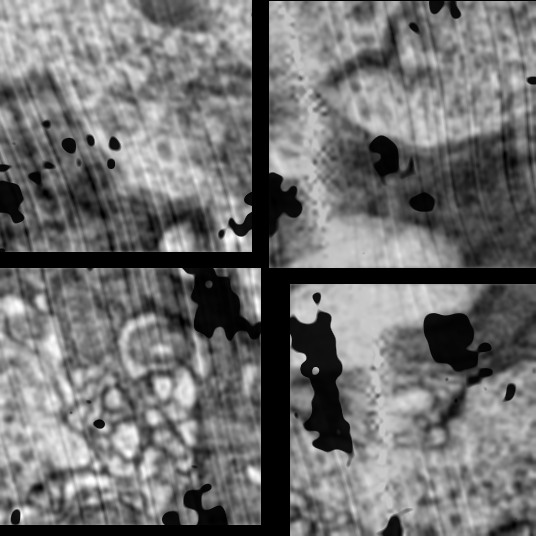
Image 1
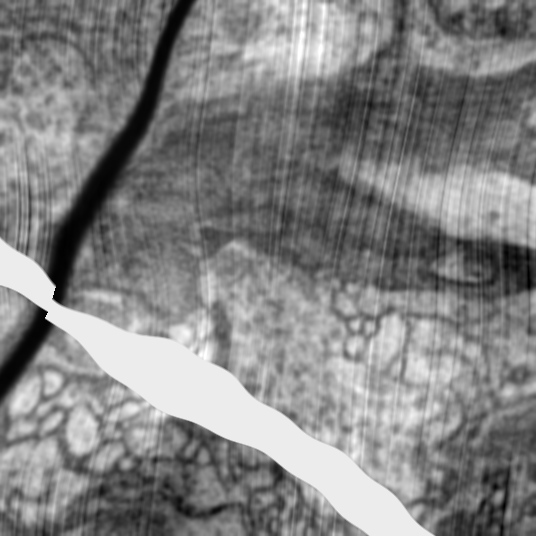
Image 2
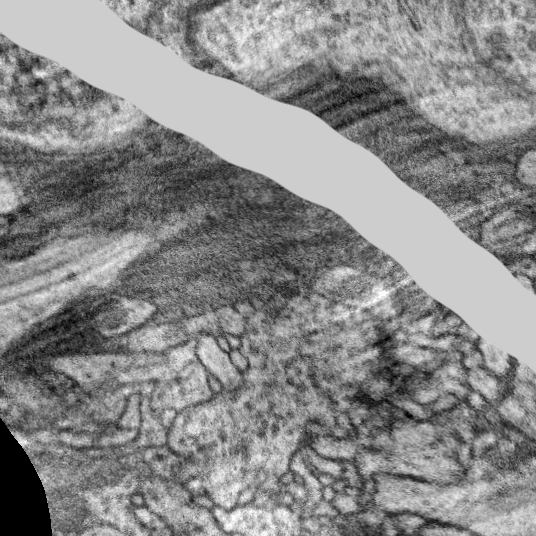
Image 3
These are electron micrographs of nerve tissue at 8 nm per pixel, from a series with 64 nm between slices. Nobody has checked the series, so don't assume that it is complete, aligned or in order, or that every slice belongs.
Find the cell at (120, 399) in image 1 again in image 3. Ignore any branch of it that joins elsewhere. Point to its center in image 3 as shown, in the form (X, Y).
(446, 324)

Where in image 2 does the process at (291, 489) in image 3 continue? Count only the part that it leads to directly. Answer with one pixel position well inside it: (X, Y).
(294, 531)

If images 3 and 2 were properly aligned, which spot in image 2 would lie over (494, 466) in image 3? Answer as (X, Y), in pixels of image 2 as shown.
(144, 513)

